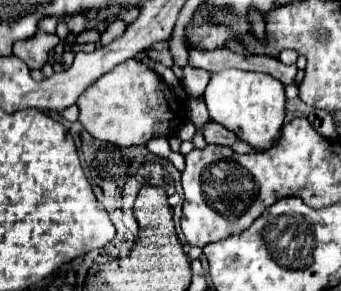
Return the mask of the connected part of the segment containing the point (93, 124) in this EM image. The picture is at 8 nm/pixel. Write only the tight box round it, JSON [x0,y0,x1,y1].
[79,59,183,147]

